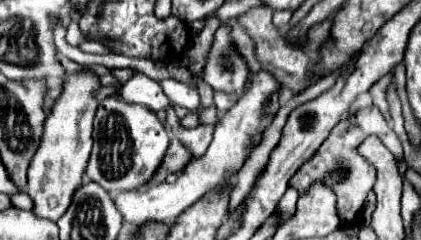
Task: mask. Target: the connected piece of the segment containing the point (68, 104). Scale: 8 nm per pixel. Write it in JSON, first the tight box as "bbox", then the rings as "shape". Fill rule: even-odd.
{"bbox":[27,67,101,221],"shape":[[[83,67],[81,71],[65,71],[61,87],[61,95],[55,99],[53,109],[47,113],[45,131],[41,135],[41,147],[37,149],[37,155],[33,157],[27,171],[27,193],[35,203],[33,213],[51,221],[57,221],[69,207],[71,197],[81,185],[85,167],[89,163],[89,151],[93,145],[91,129],[99,105],[97,91],[101,89],[101,81],[91,67]]]}

